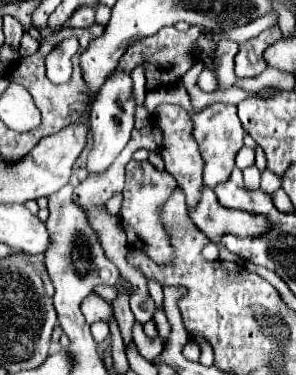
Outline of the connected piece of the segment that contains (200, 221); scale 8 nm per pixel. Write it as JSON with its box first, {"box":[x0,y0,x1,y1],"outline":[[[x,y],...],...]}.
{"box":[189,189,269,265],"outline":[[[201,189],[201,201],[195,209],[189,209],[191,221],[219,247],[219,259],[243,265],[243,259],[231,254],[221,243],[217,243],[225,233],[237,237],[261,237],[269,231],[269,221],[261,215],[251,215],[245,211],[233,211],[219,205],[211,189]]]}

